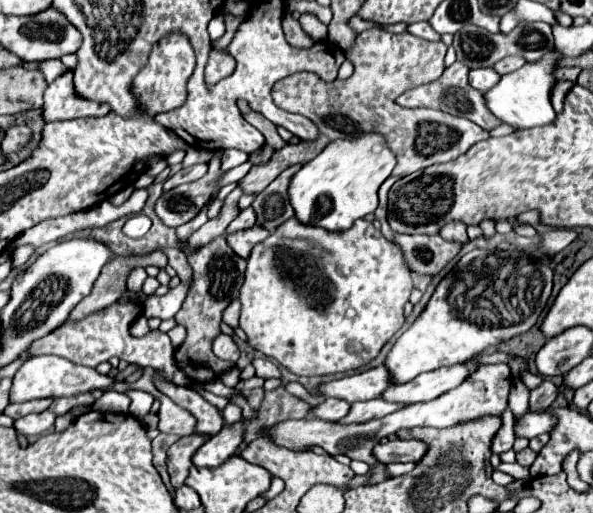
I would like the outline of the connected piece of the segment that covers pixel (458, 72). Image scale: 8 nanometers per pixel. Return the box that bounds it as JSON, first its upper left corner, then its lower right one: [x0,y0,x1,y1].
[398,63,498,131]

